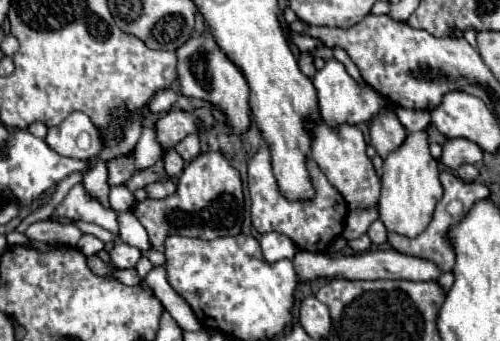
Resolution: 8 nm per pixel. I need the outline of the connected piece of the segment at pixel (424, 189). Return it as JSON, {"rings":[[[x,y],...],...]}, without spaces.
{"rings":[[[398,107],[396,115],[400,123],[406,127],[408,137],[402,143],[402,147],[392,151],[384,161],[378,213],[388,231],[394,231],[404,237],[416,237],[430,223],[434,207],[442,197],[442,185],[438,179],[440,171],[438,171],[438,161],[428,151],[428,141],[426,141],[426,127],[430,125],[430,113]]]}

